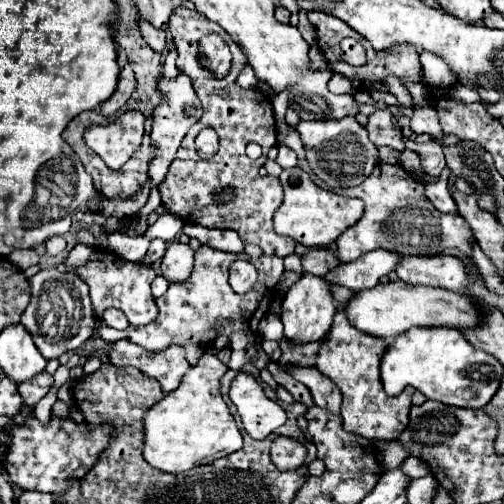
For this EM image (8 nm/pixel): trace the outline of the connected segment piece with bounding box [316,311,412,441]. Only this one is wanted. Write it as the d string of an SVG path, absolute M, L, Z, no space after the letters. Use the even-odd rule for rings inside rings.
M338 311L334 325L320 347L316 369L330 377L342 391L342 419L344 429L356 433L368 441L396 441L398 435L406 429L408 411L412 407L410 391L404 391L398 397L388 397L380 381L380 359L386 349L386 341L380 337L366 335L354 329L344 311Z

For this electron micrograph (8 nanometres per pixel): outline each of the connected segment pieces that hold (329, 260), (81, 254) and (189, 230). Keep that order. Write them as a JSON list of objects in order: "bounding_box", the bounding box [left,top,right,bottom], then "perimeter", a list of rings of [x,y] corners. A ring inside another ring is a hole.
[{"bounding_box":[302,249,340,275],"perimeter":[[[310,249],[306,255],[302,255],[302,269],[310,275],[324,275],[338,265],[340,261],[330,249]]]},{"bounding_box":[66,245,158,327],"perimeter":[[[76,245],[70,251],[66,263],[72,267],[74,273],[78,273],[88,283],[90,299],[92,299],[92,307],[94,307],[96,317],[102,317],[102,313],[108,307],[116,307],[116,309],[124,311],[130,325],[134,325],[134,327],[152,323],[158,317],[158,307],[156,307],[156,301],[150,293],[150,283],[156,277],[152,267],[142,267],[138,263],[130,263],[124,259],[112,257],[110,251],[94,249],[88,245]]]},{"bounding_box":[184,223,244,253],"perimeter":[[[186,223],[184,225],[184,233],[188,237],[198,239],[202,245],[226,251],[226,253],[242,253],[244,251],[244,243],[238,237],[236,231],[230,229],[206,229],[198,223]]]}]

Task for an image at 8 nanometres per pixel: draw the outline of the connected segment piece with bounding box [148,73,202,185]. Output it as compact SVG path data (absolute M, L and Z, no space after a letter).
M178 73L172 79L166 77L166 75L160 75L158 91L162 91L162 103L152 113L152 133L150 133L152 143L156 147L156 157L148 165L148 177L152 179L152 185L160 185L162 183L170 163L174 161L174 155L176 155L176 151L180 147L180 141L188 133L188 129L194 123L198 123L198 119L202 117L202 103L198 99L188 75Z

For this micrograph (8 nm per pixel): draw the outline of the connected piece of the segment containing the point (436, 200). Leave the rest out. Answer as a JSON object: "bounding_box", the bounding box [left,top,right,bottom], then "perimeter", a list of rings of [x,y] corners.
{"bounding_box":[426,171,456,213],"perimeter":[[[444,171],[444,175],[440,175],[440,179],[436,183],[428,183],[426,185],[426,199],[430,199],[434,209],[440,213],[456,213],[456,203],[450,197],[446,181],[448,181],[448,171]]]}

